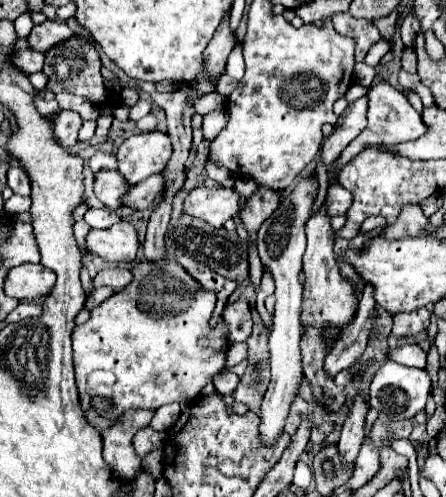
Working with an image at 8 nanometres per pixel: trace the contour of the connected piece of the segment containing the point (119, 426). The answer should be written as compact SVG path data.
M128 410L124 416L118 416L112 428L106 428L102 434L104 442L104 460L114 468L118 476L134 478L140 470L140 456L136 456L132 448L134 434L150 424L154 412L152 410Z

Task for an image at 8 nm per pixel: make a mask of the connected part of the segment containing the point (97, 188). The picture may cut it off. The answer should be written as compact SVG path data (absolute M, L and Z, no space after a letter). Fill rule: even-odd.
M94 172L94 194L110 210L120 208L120 200L128 188L120 172Z

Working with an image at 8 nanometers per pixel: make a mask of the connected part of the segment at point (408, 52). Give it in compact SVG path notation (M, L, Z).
M404 48L404 52L402 52L402 68L406 70L406 72L416 72L416 52L414 52L414 48Z

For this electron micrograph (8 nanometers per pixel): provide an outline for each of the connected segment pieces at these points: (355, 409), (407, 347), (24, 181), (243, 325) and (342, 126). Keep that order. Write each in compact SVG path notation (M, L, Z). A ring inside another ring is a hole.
M358 398L352 406L350 416L346 418L344 426L342 426L342 436L338 442L338 454L342 456L344 464L354 464L362 438L364 438L364 418L366 418L366 404Z
M404 344L404 346L392 348L392 350L388 350L388 358L394 362L400 362L404 366L426 368L426 352L418 344Z
M10 166L10 170L6 172L6 178L8 178L8 186L12 188L14 194L30 196L30 180L20 166Z
M240 296L234 304L224 308L224 318L230 326L230 344L246 342L252 334L252 314L246 296Z
M366 96L348 104L344 114L338 118L338 124L336 124L334 132L324 140L318 162L322 162L328 168L342 154L342 150L364 130L366 108L368 108L368 98Z

